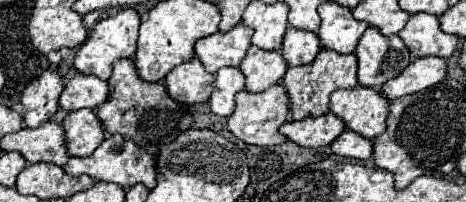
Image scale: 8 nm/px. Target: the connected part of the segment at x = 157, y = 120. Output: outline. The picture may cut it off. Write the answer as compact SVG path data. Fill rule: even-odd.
M134 59L116 61L108 85L110 85L110 97L106 99L104 105L96 109L96 115L100 117L108 133L124 135L144 151L158 155L162 145L168 145L170 141L174 141L182 131L192 129L194 117L190 113L190 107L174 101L168 95L164 83L152 83L152 81L140 79Z

